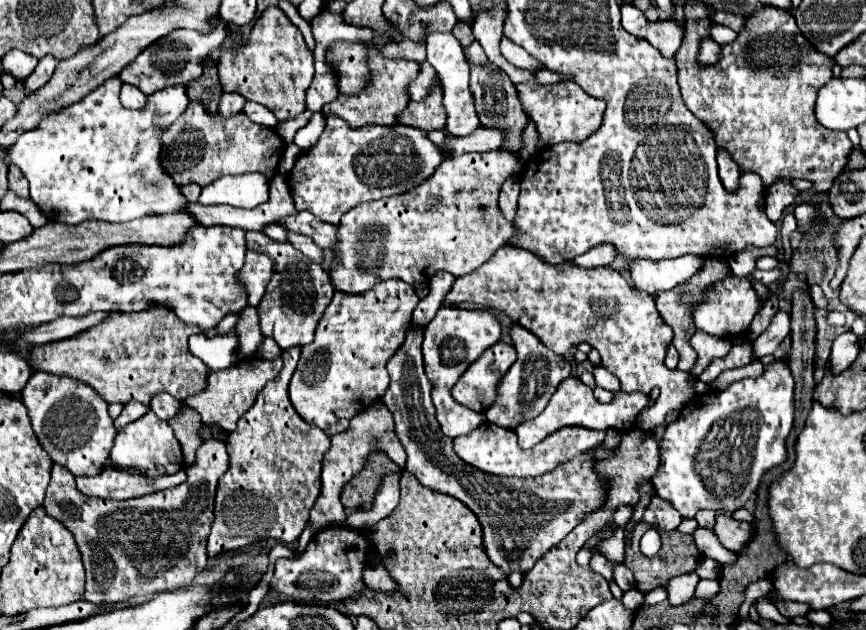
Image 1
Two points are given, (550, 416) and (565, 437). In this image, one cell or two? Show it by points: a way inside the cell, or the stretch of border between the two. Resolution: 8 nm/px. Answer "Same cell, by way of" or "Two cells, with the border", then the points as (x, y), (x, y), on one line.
Two cells, with the border (515, 430), (520, 446), (525, 449), (533, 448), (536, 444), (539, 444), (564, 426), (581, 426), (605, 431)

